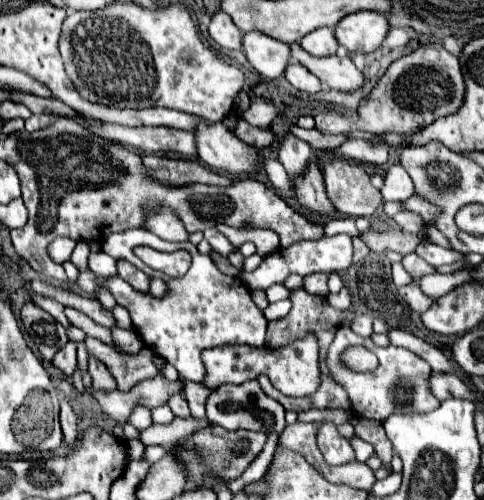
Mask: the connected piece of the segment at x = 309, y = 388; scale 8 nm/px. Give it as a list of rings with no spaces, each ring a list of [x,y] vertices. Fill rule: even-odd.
[[[314,332],[276,350],[270,350],[266,346],[250,348],[250,346],[238,346],[238,344],[228,344],[222,348],[206,348],[206,352],[202,352],[202,362],[206,364],[206,380],[202,380],[202,384],[212,390],[222,384],[242,384],[246,380],[256,378],[258,374],[266,374],[274,388],[278,388],[286,396],[298,398],[298,396],[308,396],[316,392],[318,384],[322,382],[320,348]]]

